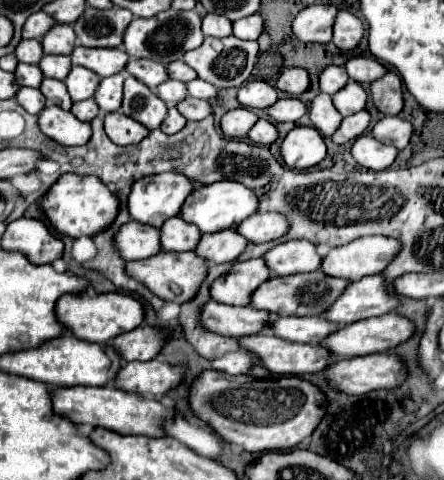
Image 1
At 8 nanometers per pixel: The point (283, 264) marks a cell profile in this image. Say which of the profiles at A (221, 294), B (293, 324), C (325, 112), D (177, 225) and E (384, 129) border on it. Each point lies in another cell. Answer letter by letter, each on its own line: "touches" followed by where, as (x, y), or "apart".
A: touches (267, 266)
B: apart
C: apart
D: apart
E: apart

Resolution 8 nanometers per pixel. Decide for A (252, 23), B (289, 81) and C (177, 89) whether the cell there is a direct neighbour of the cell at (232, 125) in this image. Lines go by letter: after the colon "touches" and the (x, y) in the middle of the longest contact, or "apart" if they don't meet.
A: apart
B: apart
C: apart

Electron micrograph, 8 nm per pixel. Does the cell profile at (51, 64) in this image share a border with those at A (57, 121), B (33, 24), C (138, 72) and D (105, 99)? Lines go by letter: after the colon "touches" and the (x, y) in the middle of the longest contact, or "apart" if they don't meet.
A: apart
B: apart
C: apart
D: apart

